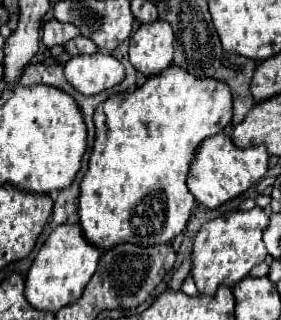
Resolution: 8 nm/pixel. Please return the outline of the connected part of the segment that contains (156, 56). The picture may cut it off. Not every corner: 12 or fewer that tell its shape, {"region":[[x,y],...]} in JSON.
{"region":[[158,18],[130,38],[130,62],[144,76],[172,64],[172,26]]}

